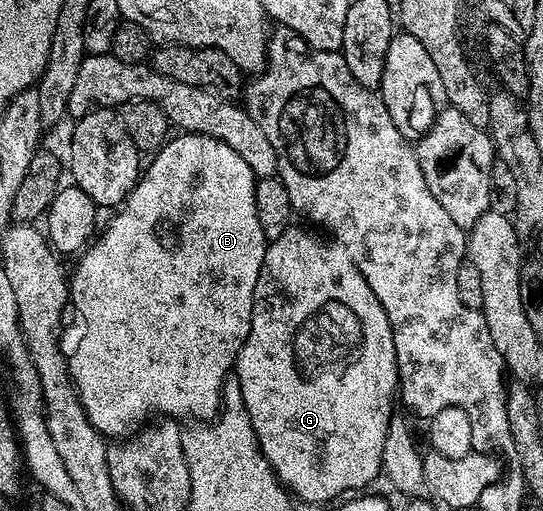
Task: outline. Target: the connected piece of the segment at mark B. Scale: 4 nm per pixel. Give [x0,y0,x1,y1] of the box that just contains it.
[60,132,268,440]

